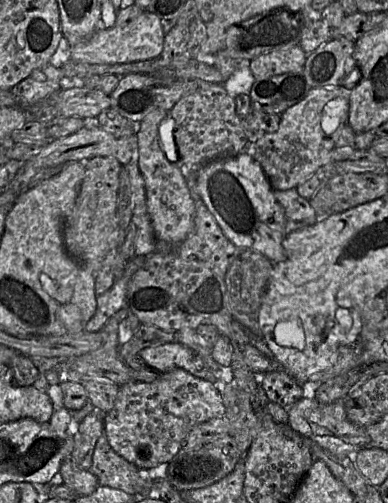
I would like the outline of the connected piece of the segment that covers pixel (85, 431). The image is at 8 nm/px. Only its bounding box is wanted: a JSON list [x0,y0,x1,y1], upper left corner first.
[71,410,107,470]

